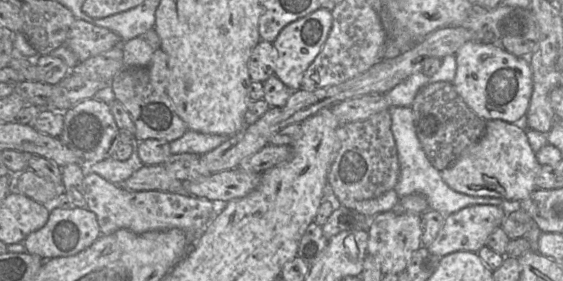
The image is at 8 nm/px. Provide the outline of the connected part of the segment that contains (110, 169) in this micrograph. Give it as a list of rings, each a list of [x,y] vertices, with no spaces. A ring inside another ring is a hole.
[[[133,149],[130,158],[126,161],[118,161],[114,157],[109,157],[96,163],[88,163],[85,166],[86,172],[96,173],[105,180],[120,185],[144,164],[138,156],[138,150]]]

